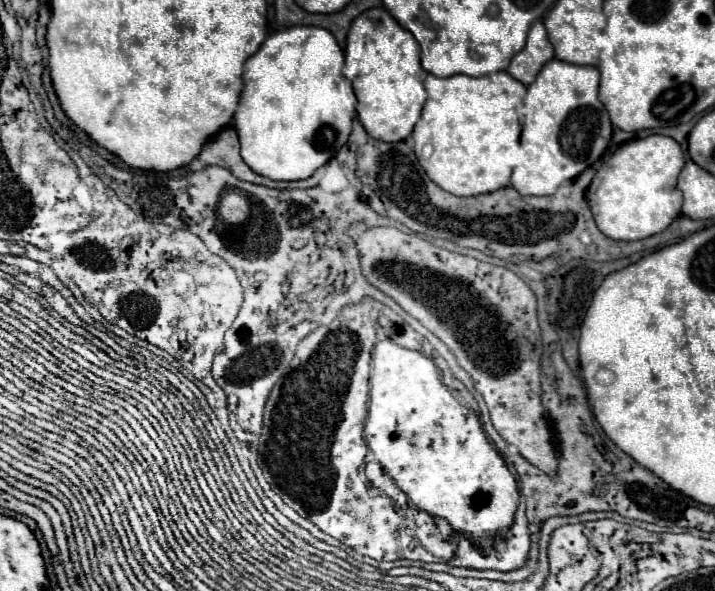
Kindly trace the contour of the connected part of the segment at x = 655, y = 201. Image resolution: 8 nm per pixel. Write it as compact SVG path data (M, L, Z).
M651 134L625 142L603 162L587 190L587 202L597 228L613 240L643 240L663 232L681 214L683 198L677 188L677 176L683 164L685 154L669 136Z

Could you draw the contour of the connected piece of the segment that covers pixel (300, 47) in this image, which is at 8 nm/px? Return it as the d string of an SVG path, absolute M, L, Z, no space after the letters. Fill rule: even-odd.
M291 26L267 36L261 48L243 66L243 90L233 116L241 158L253 172L271 180L303 180L341 150L351 134L354 116L359 120L357 96L343 70L345 48L341 48L335 36L325 28Z

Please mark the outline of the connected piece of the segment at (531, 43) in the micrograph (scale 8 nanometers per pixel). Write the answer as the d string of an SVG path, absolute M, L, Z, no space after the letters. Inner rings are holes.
M537 20L529 30L525 48L511 58L511 64L509 64L507 72L513 78L517 78L519 82L531 84L531 82L535 82L535 76L539 74L541 66L545 62L549 62L553 56L555 56L553 54L553 44L547 38L543 22Z

